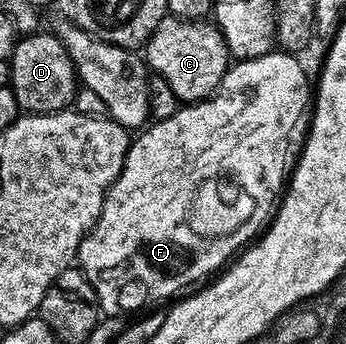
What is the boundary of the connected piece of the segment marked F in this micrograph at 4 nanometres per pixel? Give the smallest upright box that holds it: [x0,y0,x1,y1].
[76,51,312,314]

